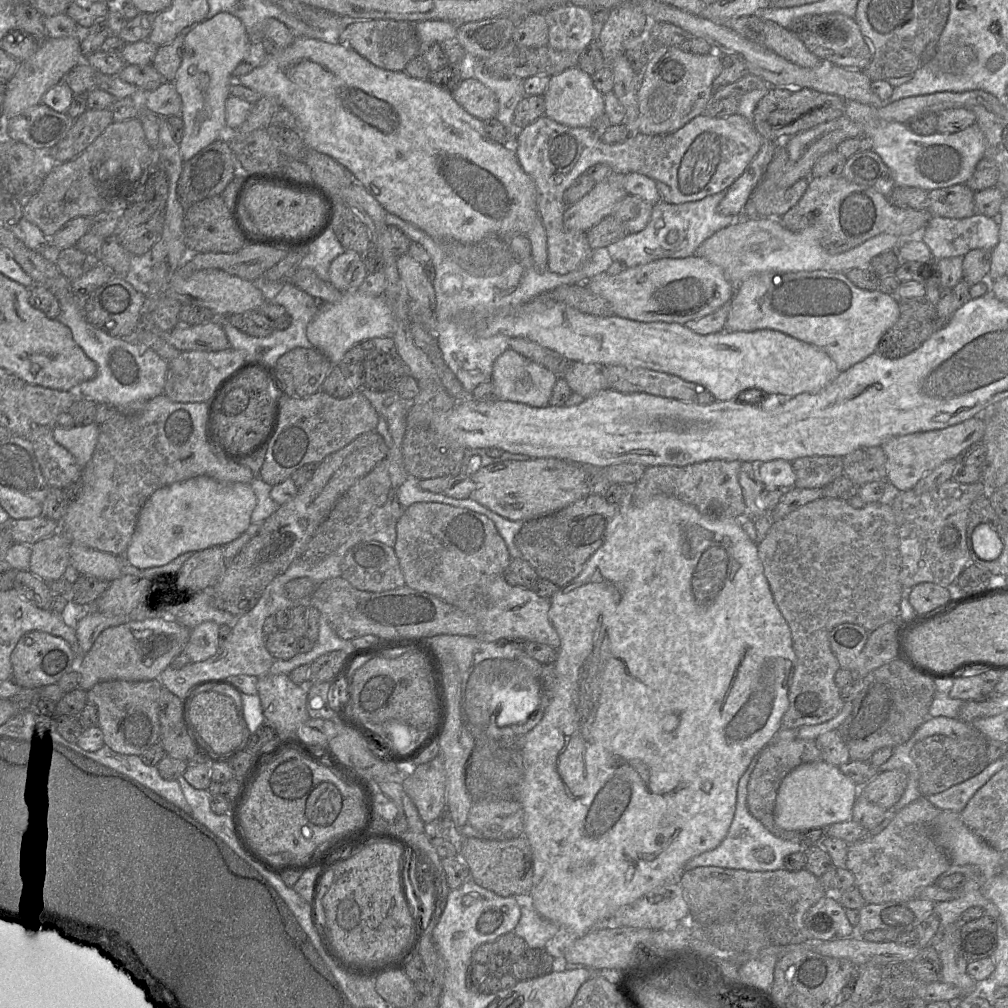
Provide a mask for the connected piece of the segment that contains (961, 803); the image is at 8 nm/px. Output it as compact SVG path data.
M1001 759L991 762L980 774L926 799L941 810L960 813L974 794L1004 767Z

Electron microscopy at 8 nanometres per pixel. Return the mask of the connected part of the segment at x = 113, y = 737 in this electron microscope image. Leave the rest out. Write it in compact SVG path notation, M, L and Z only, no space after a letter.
M159 679L147 681L108 680L95 684L87 691L88 705L97 709L98 728L102 731L104 745L124 755L141 756L154 744L160 742L159 699L163 686Z

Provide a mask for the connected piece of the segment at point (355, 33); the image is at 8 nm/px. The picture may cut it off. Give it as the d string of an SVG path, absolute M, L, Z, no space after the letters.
M391 19L352 20L337 33L340 44L353 49L375 66L389 71L404 71L406 65L421 53L421 43L414 23Z

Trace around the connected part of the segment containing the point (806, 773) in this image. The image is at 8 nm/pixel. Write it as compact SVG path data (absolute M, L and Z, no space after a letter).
M822 760L801 764L786 775L780 784L774 807L775 823L784 830L807 832L853 819L852 810L858 797L858 791L859 787L837 766Z

